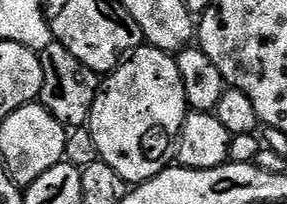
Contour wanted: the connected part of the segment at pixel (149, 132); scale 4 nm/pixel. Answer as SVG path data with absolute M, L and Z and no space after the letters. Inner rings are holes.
M143 45L101 80L88 128L96 143L99 160L112 165L112 169L116 169L126 183L137 185L147 183L171 166L187 114L184 81L180 77L177 58L171 52Z

